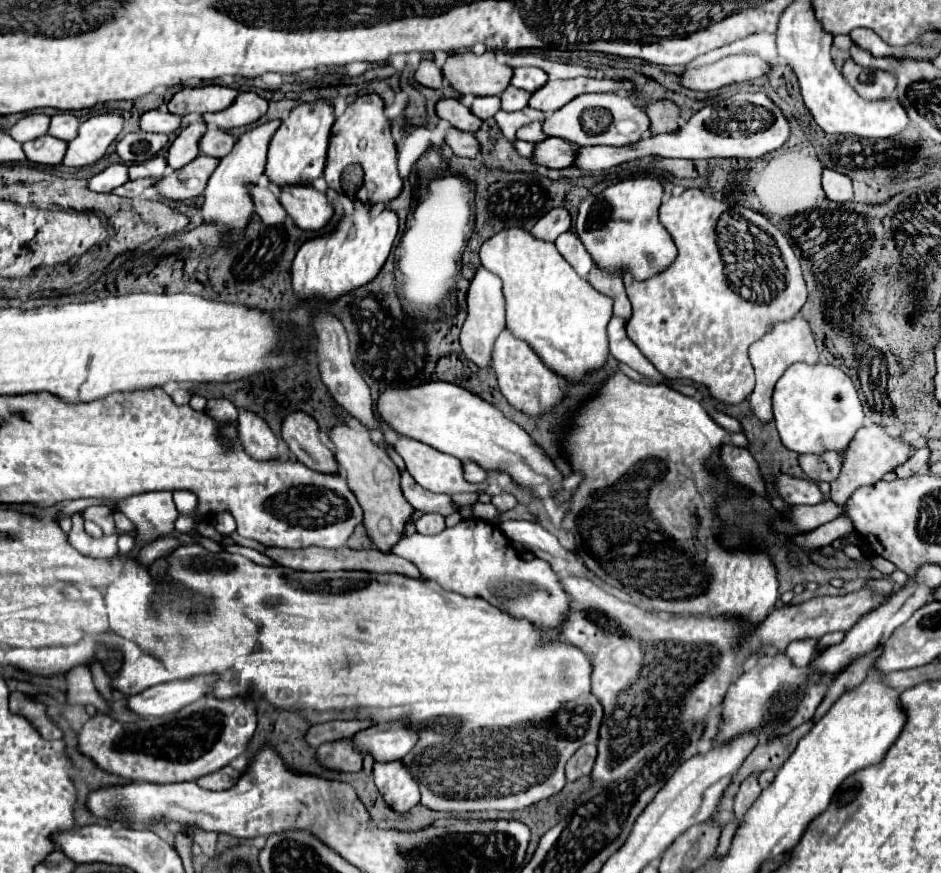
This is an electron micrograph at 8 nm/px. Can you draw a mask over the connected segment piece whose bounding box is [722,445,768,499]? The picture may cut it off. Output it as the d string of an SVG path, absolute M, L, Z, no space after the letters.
M724 445L722 465L728 469L728 475L732 475L734 481L740 481L742 485L752 487L754 493L768 499L766 483L760 475L760 467L758 467L756 459L752 457L752 453L748 449L740 449L740 447L734 447L734 445Z

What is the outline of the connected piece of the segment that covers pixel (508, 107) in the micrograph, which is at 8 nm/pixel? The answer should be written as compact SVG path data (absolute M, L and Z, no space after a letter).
M508 85L508 87L504 89L504 93L500 95L500 99L502 99L502 109L504 109L504 111L520 111L522 107L528 105L530 93Z

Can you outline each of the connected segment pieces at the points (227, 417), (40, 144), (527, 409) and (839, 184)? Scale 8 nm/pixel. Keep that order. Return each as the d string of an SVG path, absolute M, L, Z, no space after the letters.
M210 399L206 405L206 415L222 425L238 421L238 409L228 399Z
M44 135L44 137L38 137L34 141L24 143L22 147L24 147L26 159L30 163L36 163L36 165L58 165L64 159L68 143L58 139L58 137Z
M504 329L502 335L496 339L492 367L496 371L496 377L498 377L498 385L500 385L502 395L508 399L508 403L514 409L522 411L524 415L542 417L542 415L554 411L554 407L564 401L562 379L556 377L538 359L538 355L534 355L534 351L530 351L530 347L526 347L526 343L514 339L514 335L510 335L508 329Z
M824 167L822 171L822 187L830 201L836 201L836 203L852 201L852 181L830 167Z

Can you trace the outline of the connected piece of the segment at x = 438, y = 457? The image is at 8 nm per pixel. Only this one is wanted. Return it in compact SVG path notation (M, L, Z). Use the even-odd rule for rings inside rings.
M400 437L400 439L396 441L394 449L396 449L396 453L406 461L406 469L408 469L408 473L416 479L416 483L422 485L422 487L426 487L426 489L432 491L432 493L454 495L454 493L472 493L472 491L474 491L474 493L488 493L488 495L492 497L492 495L498 495L498 493L502 491L502 487L500 487L498 481L494 479L496 473L490 473L490 479L488 479L486 483L478 483L478 485L468 483L468 481L464 479L462 463L460 463L456 457L446 455L446 453L440 453L440 451L436 451L436 449L432 449L432 447L424 445L424 443L420 443L420 441L414 441L414 439L408 439L408 437Z

